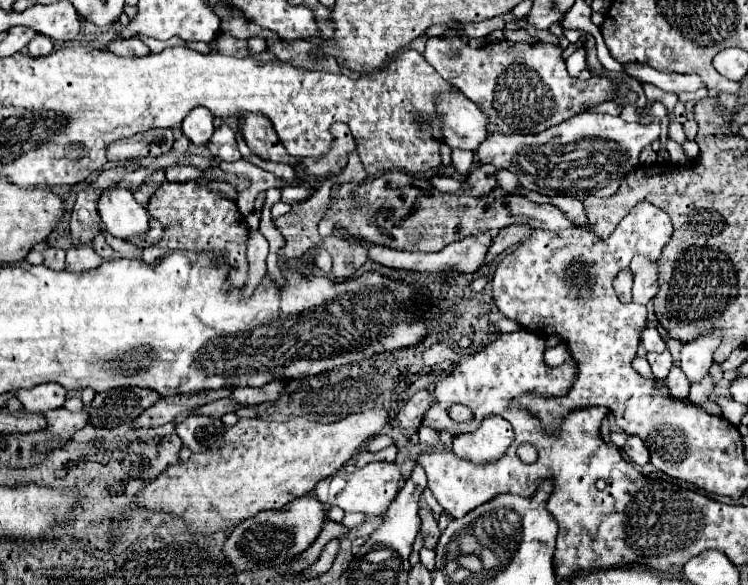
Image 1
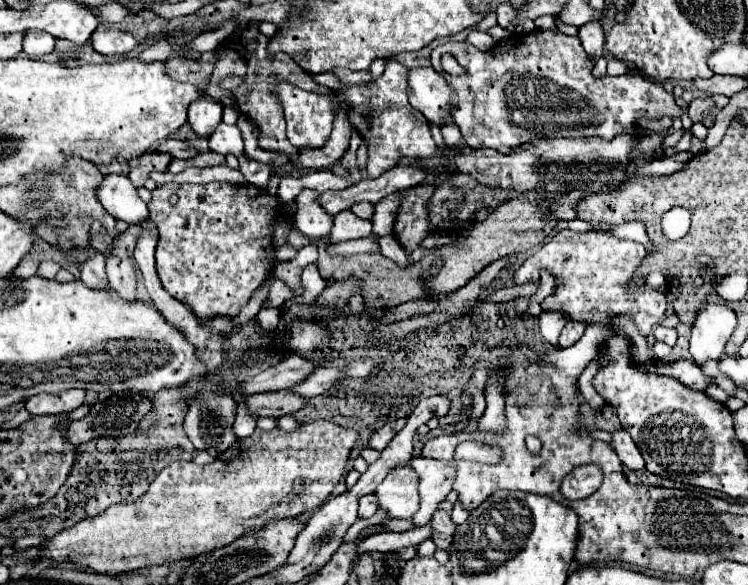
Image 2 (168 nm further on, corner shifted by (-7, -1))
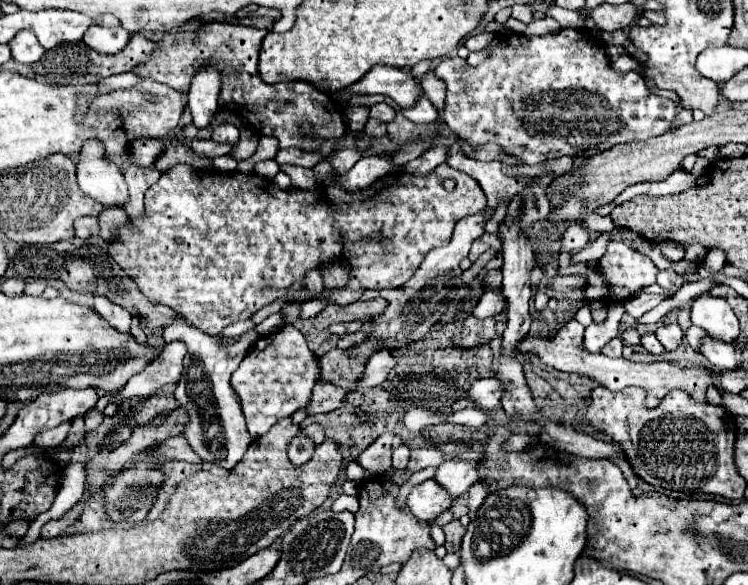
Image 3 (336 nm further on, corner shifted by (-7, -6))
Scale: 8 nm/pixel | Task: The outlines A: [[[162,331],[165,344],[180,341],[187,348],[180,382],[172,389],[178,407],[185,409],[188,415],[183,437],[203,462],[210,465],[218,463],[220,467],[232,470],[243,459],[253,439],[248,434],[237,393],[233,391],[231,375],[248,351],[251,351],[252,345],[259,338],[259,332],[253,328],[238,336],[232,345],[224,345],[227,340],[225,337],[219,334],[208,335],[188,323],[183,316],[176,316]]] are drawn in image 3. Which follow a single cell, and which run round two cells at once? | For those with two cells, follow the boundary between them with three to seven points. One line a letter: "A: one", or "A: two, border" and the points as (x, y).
A: one

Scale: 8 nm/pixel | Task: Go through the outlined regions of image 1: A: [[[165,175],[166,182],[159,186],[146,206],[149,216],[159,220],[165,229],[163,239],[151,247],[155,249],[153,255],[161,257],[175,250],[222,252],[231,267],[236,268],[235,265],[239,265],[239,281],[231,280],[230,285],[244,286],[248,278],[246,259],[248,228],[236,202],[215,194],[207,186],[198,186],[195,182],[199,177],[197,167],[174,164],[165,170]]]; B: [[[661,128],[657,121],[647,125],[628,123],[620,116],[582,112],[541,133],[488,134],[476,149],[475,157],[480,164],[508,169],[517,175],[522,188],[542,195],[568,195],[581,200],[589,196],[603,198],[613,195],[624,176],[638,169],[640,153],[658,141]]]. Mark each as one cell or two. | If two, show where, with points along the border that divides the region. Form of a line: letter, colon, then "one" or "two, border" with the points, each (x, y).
A: two, border (194, 180), (185, 182), (166, 181)
B: one

